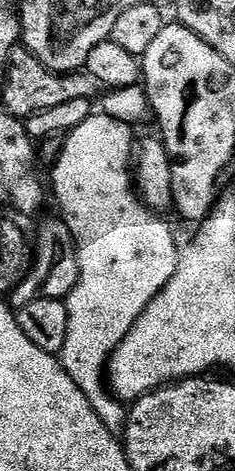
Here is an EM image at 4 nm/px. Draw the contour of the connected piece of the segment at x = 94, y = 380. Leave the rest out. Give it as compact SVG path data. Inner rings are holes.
M92 114L82 121L82 125L67 132L68 171L56 171L52 175L52 183L50 179L50 191L56 194L59 214L76 243L80 270L78 285L74 285L66 300L70 329L66 329L66 345L62 345L58 358L70 381L86 393L86 401L90 401L94 413L102 417L102 425L106 425L106 429L117 437L128 430L129 408L112 394L106 382L108 363L130 329L134 329L134 321L142 317L146 305L150 305L150 301L154 301L154 297L158 297L158 293L168 284L170 277L174 277L174 269L181 257L181 252L176 251L175 233L160 220L163 218L157 212L140 201L135 190L130 189L130 164L134 159L132 135L133 128L123 118Z

